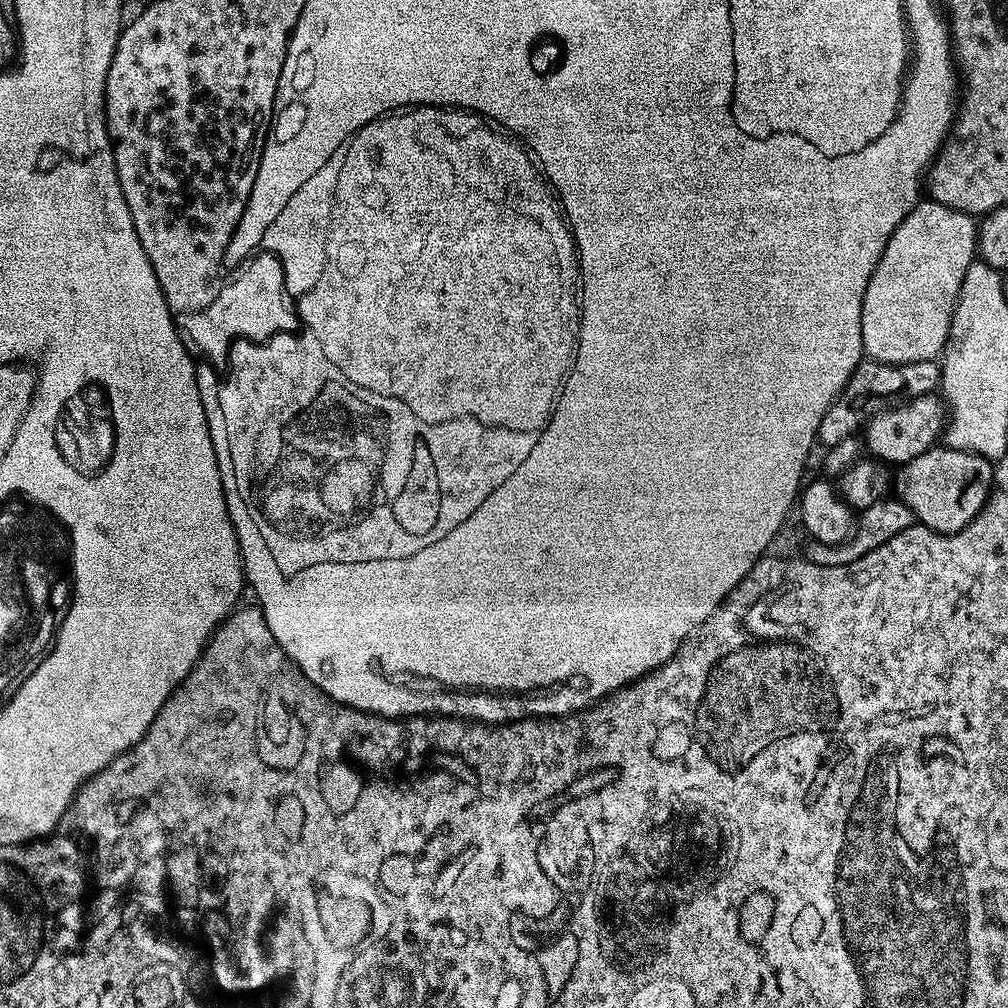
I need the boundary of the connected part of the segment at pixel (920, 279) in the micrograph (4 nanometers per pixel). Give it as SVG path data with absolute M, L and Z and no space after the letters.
M931 198L917 203L916 209L901 222L898 230L894 230L869 280L862 302L861 338L858 341L863 348L863 355L883 364L936 360L948 342L952 315L960 298L960 287L966 278L966 270L973 267L977 256L978 224L973 217L937 204Z

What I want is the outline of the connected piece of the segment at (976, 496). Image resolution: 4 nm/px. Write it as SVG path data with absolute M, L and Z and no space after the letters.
M934 446L929 449L928 459L930 458L930 470L928 466L928 487L930 486L930 490L932 493L936 494L936 496L905 496L901 497L901 502L903 503L905 509L912 515L912 513L916 516L914 517L919 523L923 524L924 527L928 529L954 529L956 527L964 527L972 520L974 515L974 506L979 506L984 504L985 501L988 500L988 495L992 491L994 484L992 484L992 476L994 474L993 463L984 456L974 455L972 452L966 451L958 451L950 446L943 446L944 448L940 448L941 446Z

